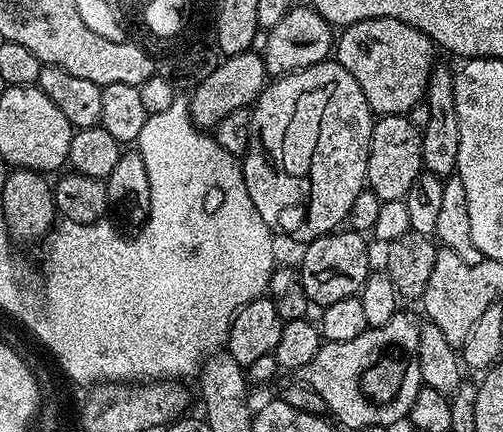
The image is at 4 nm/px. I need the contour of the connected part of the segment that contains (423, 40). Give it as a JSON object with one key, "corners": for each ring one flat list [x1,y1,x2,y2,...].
{"corners":[[376,17,378,23,370,23,367,19,359,23,352,23,337,36,336,47,342,50,342,57,337,60,338,64,352,77,356,77,356,85,364,93,371,112,375,116,383,115,406,115,414,106,423,102,430,70,436,66,434,59,435,44,422,31,417,31,412,25,404,21,396,21,388,17]]}

